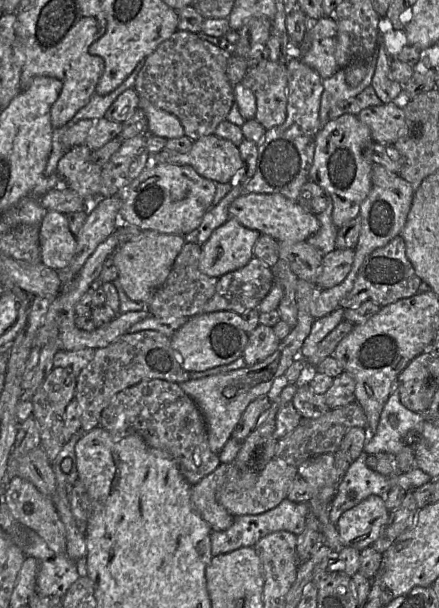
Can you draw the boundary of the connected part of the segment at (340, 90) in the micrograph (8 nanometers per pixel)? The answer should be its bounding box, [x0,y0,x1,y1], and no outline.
[319,52,376,129]

